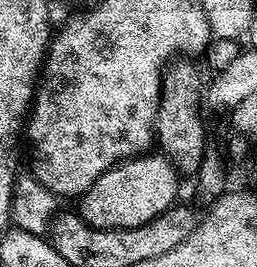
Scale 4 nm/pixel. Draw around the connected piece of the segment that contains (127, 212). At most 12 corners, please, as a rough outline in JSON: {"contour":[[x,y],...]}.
{"contour":[[161,152],[104,171],[81,194],[97,229],[146,225],[179,200]]}

